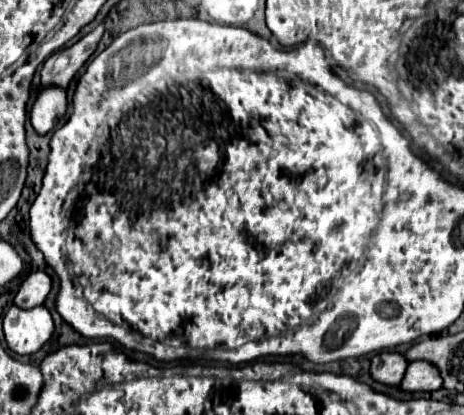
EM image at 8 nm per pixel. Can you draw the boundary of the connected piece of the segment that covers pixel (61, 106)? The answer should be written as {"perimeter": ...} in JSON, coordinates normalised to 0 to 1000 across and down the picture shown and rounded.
{"perimeter":[[[131,210],[93,214],[67,263],[67,301],[80,325],[101,325],[144,267],[144,219]]]}

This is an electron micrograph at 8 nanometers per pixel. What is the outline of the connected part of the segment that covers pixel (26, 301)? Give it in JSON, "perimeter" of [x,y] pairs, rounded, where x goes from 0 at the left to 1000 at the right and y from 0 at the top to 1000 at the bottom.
{"perimeter":[[[93,653],[63,658],[32,711],[32,735],[45,745],[71,745],[80,735],[93,735],[106,696],[110,696],[110,667],[101,658]]]}

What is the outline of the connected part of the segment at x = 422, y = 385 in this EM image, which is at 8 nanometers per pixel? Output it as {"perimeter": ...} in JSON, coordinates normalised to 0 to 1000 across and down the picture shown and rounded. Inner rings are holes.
{"perimeter":[[[890,870],[881,875],[873,908],[864,918],[864,937],[877,947],[899,947],[899,942],[942,942],[950,937],[950,908],[946,894],[920,875],[920,870]]]}

